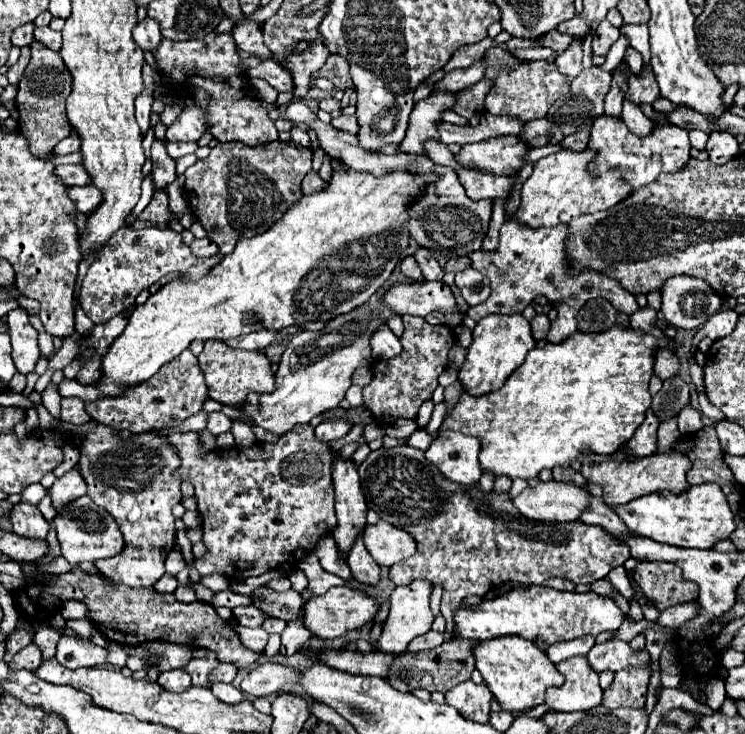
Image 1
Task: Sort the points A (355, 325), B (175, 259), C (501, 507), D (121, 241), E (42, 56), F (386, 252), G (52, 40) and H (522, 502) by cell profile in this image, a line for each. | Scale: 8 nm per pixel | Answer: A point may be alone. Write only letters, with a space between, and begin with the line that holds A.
A
B D
C
E
F
G
H

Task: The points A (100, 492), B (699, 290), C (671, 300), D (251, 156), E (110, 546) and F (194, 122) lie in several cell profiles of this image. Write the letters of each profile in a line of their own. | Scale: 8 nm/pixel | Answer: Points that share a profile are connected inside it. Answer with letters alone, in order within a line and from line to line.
A
B C
D
E
F

